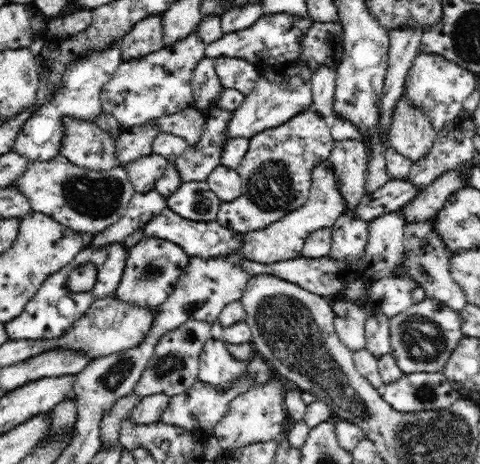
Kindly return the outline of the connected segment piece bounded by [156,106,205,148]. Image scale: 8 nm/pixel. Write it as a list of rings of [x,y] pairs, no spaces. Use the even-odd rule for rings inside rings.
[[[189,106],[181,112],[156,119],[156,125],[160,126],[162,133],[174,134],[179,138],[184,138],[188,147],[196,148],[198,142],[202,140],[205,116],[200,110]]]

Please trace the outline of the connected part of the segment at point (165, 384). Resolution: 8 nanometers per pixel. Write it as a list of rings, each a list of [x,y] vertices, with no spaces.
[[[189,320],[160,339],[133,393],[142,397],[156,393],[171,397],[188,391],[198,381],[198,358],[204,342],[211,337],[210,326],[202,320]]]

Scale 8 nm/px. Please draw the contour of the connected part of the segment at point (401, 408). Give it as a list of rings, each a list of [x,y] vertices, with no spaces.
[[[443,372],[403,374],[397,382],[376,390],[392,409],[402,413],[446,410],[462,398]]]

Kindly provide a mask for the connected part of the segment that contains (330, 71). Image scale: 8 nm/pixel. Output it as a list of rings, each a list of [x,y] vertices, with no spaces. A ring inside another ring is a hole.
[[[325,64],[311,70],[311,89],[313,104],[316,113],[325,116],[327,120],[333,118],[332,108],[335,88],[335,69]]]

